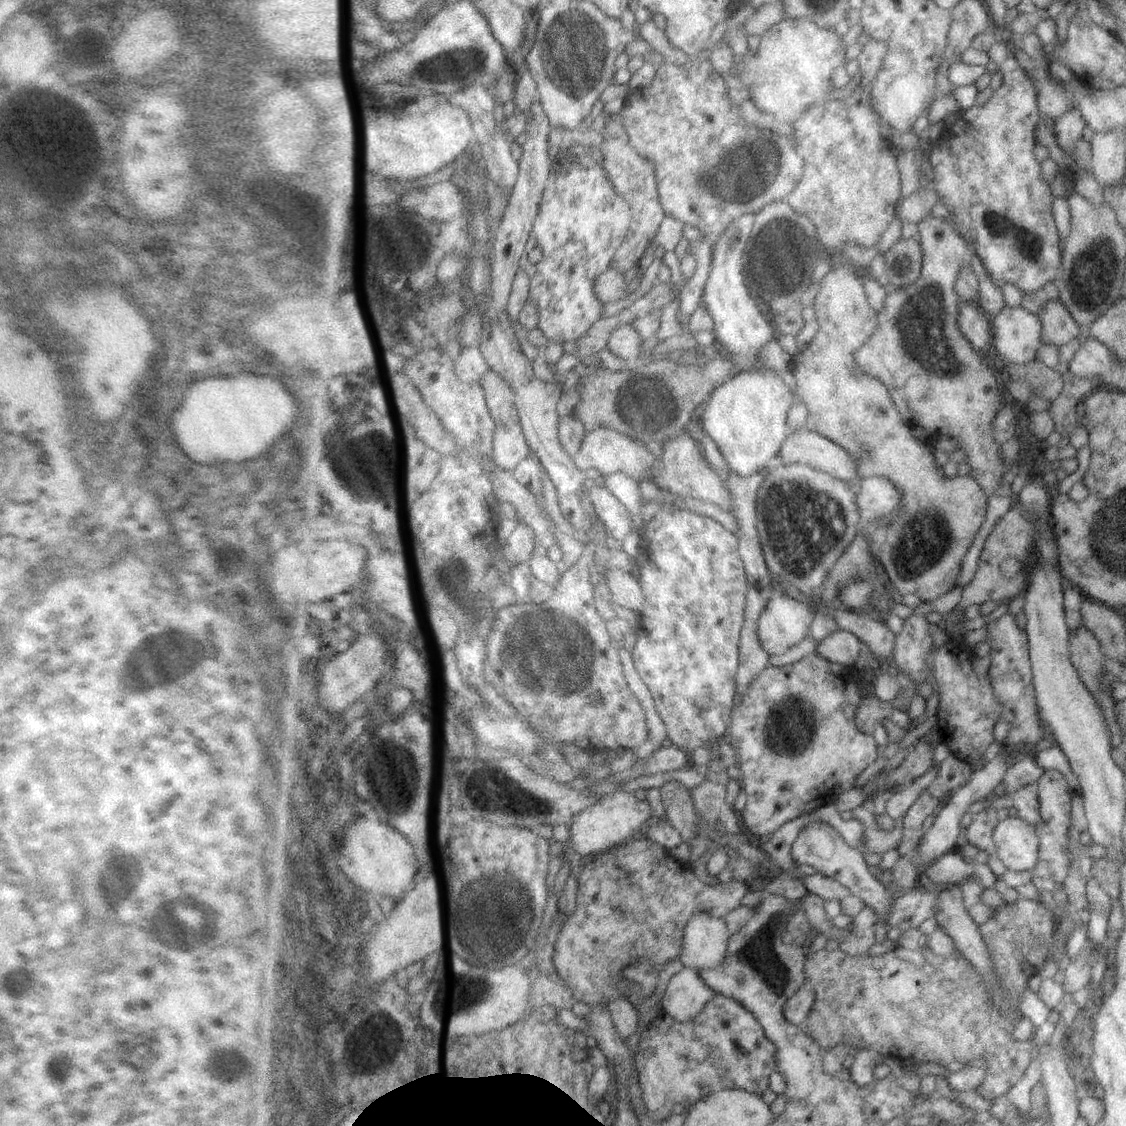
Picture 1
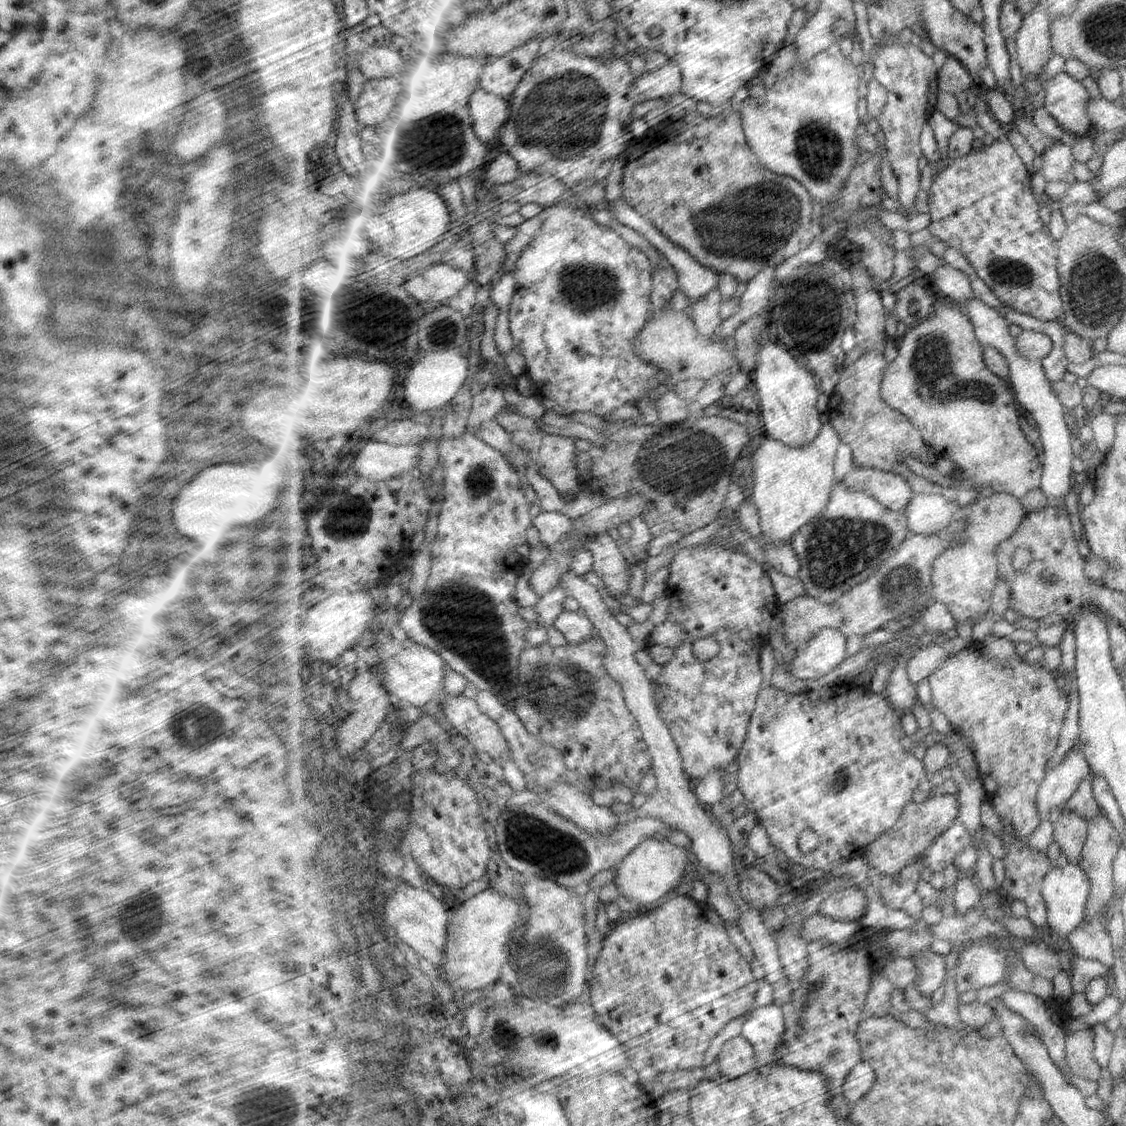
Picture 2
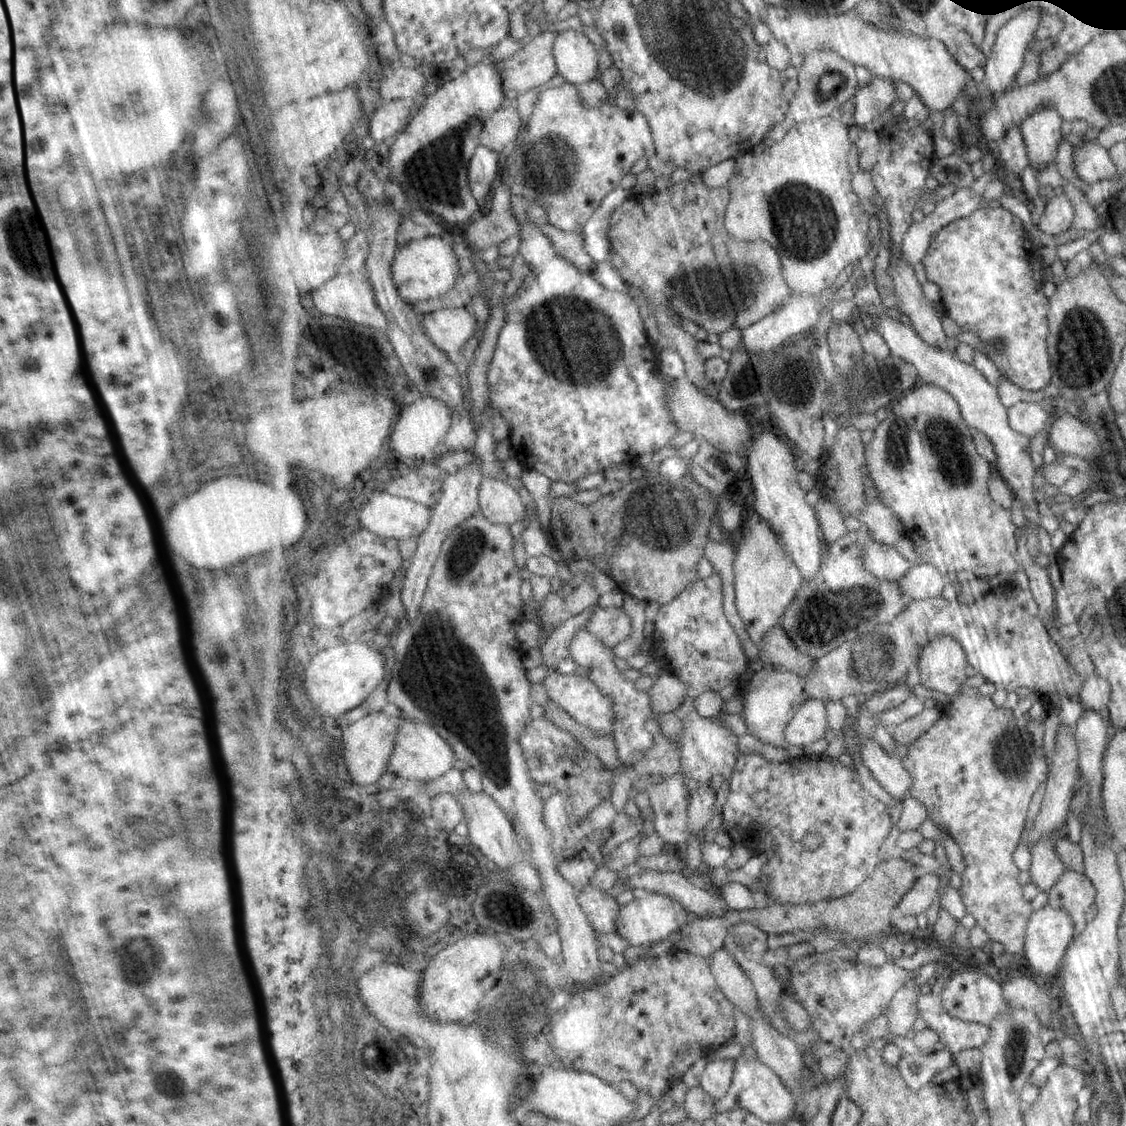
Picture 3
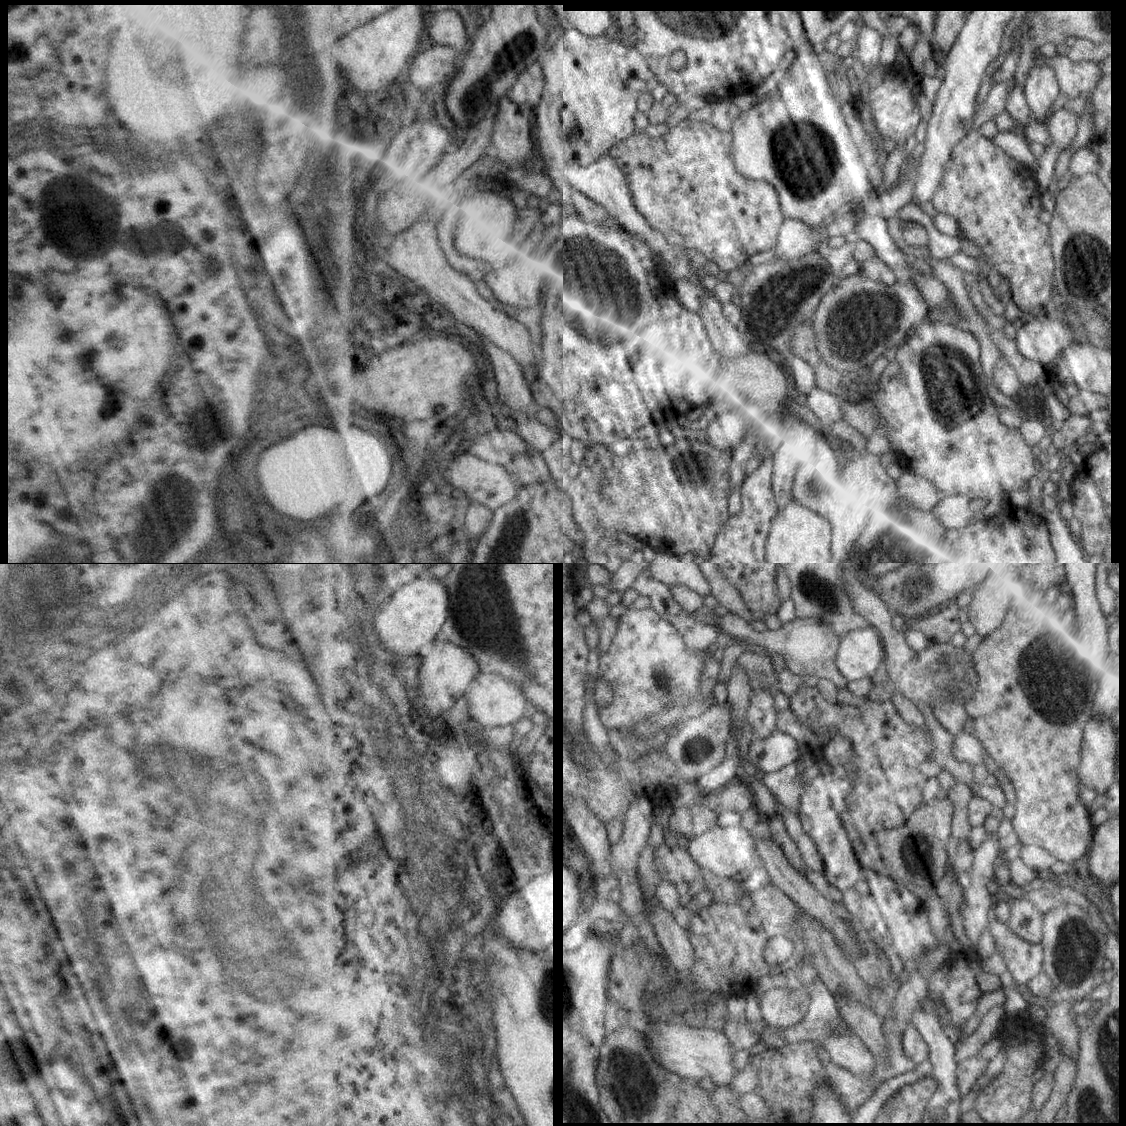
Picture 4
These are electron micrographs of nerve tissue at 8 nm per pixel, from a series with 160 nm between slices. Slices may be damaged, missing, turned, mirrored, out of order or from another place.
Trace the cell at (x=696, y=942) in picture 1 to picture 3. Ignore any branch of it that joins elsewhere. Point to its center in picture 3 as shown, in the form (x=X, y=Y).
(x=758, y=1088)

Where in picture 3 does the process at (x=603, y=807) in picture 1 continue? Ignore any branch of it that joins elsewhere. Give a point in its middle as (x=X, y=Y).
(x=645, y=922)

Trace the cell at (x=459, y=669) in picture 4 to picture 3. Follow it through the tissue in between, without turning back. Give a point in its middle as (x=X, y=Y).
(x=370, y=742)

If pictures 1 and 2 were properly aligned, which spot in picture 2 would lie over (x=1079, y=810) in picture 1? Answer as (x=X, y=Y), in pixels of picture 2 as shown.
(x=1124, y=858)

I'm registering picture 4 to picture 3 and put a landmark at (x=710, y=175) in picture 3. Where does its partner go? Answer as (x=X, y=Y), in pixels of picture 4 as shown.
(x=710, y=116)

